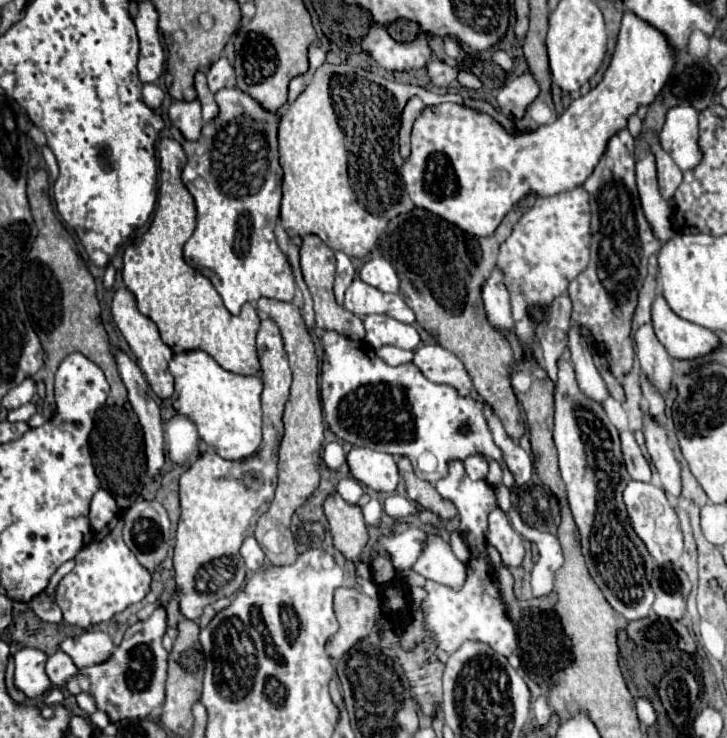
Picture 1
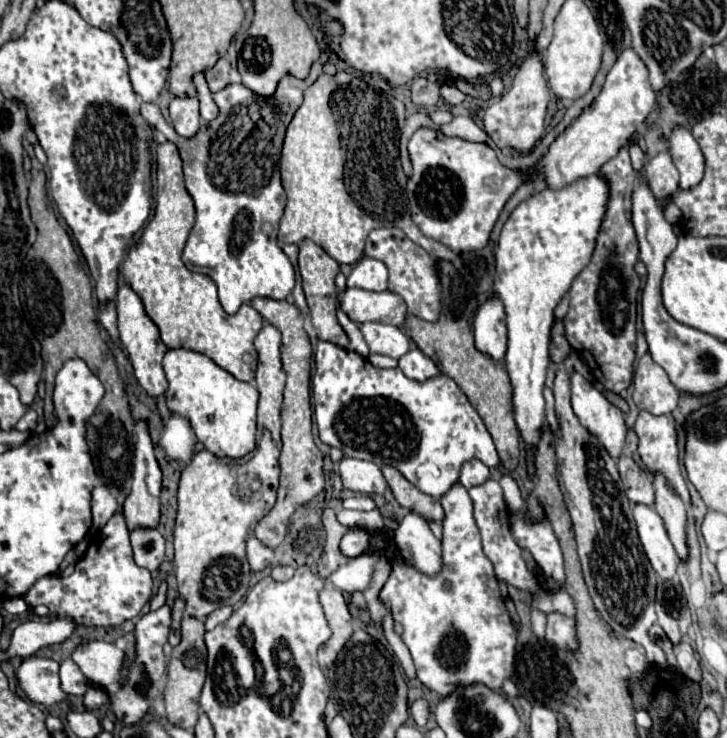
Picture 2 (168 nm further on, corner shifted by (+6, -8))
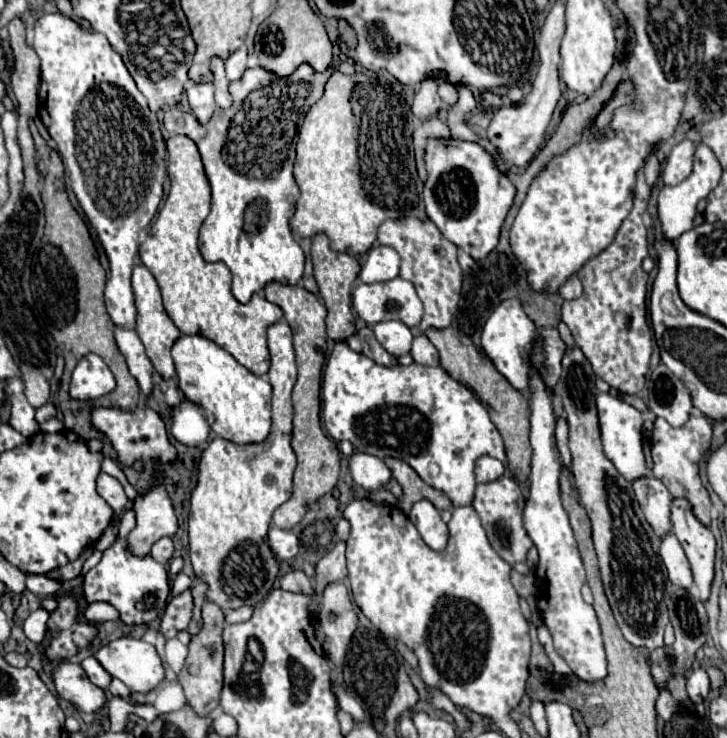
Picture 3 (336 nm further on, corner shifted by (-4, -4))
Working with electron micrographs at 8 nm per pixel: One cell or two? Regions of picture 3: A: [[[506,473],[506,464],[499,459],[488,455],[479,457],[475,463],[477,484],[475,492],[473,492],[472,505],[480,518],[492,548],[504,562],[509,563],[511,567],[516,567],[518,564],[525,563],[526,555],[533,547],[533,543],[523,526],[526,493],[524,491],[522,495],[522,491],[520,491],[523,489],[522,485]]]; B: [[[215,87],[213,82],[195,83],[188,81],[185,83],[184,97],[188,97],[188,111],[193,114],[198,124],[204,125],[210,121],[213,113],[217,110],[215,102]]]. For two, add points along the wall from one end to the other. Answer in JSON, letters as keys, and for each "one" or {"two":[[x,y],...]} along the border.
{"A":{"two":[[505,474],[503,473],[488,482],[479,482],[477,484]]},"B":"one"}

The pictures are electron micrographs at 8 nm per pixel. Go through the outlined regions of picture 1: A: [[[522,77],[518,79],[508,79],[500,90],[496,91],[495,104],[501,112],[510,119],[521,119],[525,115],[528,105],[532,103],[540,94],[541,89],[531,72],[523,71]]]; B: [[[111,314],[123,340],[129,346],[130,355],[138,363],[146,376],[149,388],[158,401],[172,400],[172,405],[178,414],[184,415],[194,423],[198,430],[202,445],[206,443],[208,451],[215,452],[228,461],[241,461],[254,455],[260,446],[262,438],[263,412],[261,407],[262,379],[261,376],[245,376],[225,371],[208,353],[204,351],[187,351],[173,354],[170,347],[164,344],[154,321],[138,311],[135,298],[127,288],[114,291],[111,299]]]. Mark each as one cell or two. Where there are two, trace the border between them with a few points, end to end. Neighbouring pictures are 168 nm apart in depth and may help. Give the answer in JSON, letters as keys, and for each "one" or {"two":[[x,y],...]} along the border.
{"A":"one","B":{"two":[[173,354],[168,364],[168,370],[173,379],[173,390],[170,397]]}}

